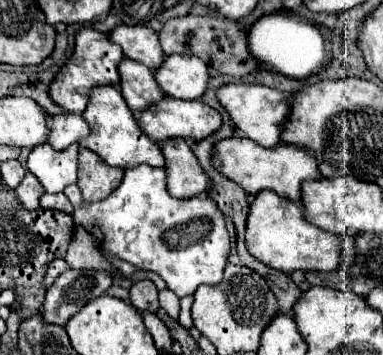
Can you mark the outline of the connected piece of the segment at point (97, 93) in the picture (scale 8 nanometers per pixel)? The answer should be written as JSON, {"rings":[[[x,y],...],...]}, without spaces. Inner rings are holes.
{"rings":[[[98,86],[98,90],[90,90],[90,100],[84,110],[84,120],[90,124],[90,136],[80,142],[80,146],[90,148],[96,152],[106,164],[118,166],[118,168],[132,168],[140,164],[148,164],[152,168],[164,168],[166,158],[162,154],[162,148],[152,142],[138,126],[132,110],[128,108],[124,96],[114,86]]]}

